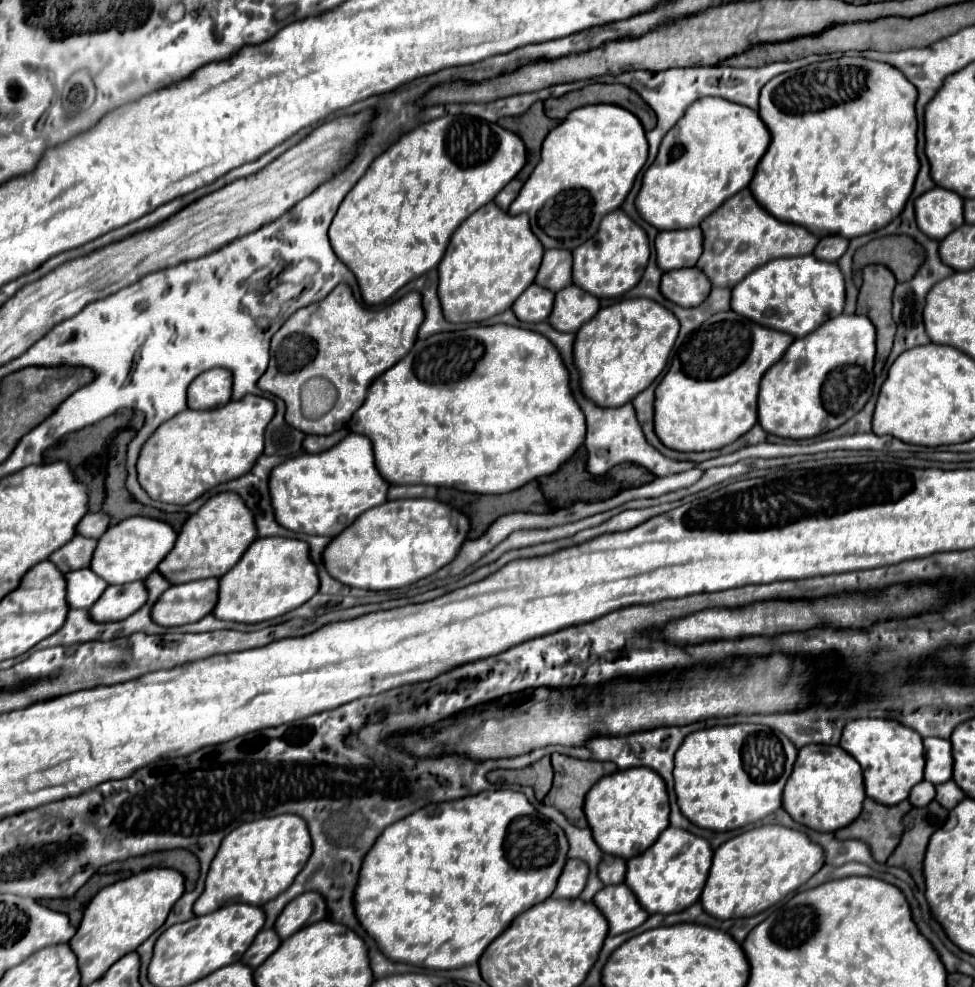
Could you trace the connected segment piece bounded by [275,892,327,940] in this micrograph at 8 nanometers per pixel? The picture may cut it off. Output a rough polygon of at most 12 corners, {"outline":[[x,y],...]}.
{"outline":[[317,892],[293,898],[275,922],[281,940],[327,918]]}

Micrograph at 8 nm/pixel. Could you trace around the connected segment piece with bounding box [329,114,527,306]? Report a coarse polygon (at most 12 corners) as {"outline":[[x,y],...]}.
{"outline":[[443,116],[389,146],[329,228],[363,302],[437,268],[525,166]]}

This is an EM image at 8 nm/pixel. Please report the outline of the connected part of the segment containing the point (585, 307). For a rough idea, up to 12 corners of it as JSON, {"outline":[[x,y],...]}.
{"outline":[[571,284],[555,294],[547,322],[577,332],[599,300]]}

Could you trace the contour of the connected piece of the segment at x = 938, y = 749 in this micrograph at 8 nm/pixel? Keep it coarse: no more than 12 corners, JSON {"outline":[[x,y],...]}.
{"outline":[[925,738],[925,780],[943,784],[951,778],[951,742]]}

